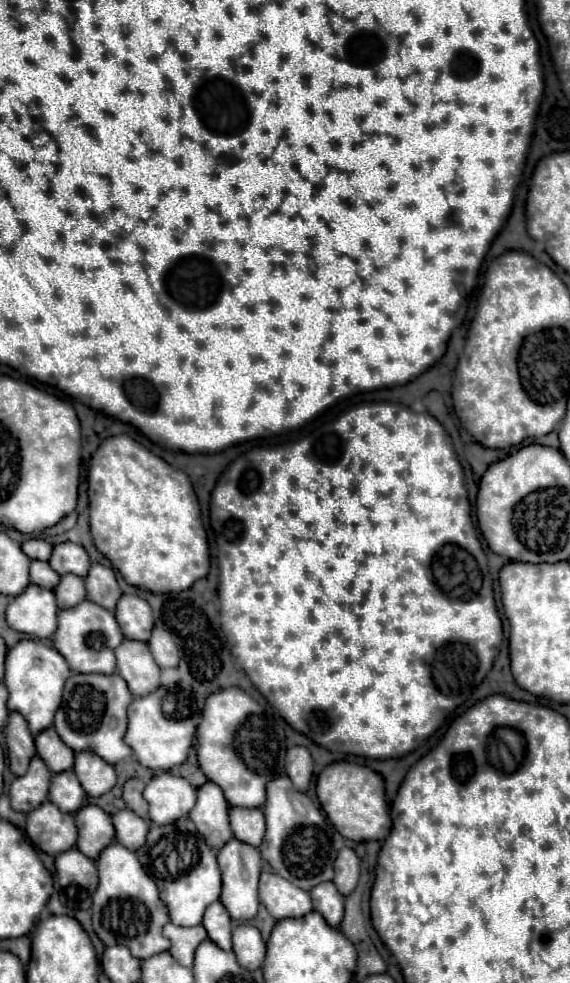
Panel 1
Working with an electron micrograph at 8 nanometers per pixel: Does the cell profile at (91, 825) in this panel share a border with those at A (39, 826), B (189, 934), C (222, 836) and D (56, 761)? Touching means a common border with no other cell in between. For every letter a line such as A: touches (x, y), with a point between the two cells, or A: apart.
A: touches (76, 828)
B: apart
C: apart
D: apart

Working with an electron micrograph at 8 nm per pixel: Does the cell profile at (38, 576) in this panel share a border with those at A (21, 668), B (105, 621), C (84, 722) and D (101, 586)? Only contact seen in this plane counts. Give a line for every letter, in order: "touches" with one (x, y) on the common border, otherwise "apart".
A: apart
B: apart
C: apart
D: apart

